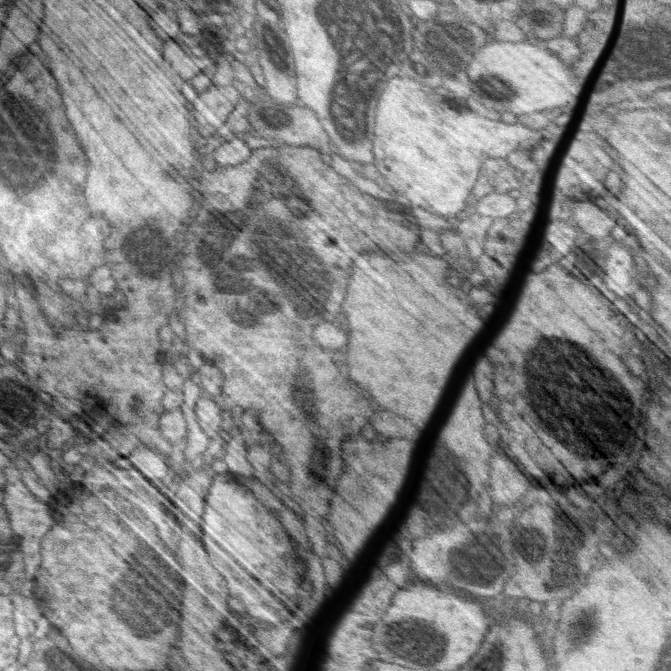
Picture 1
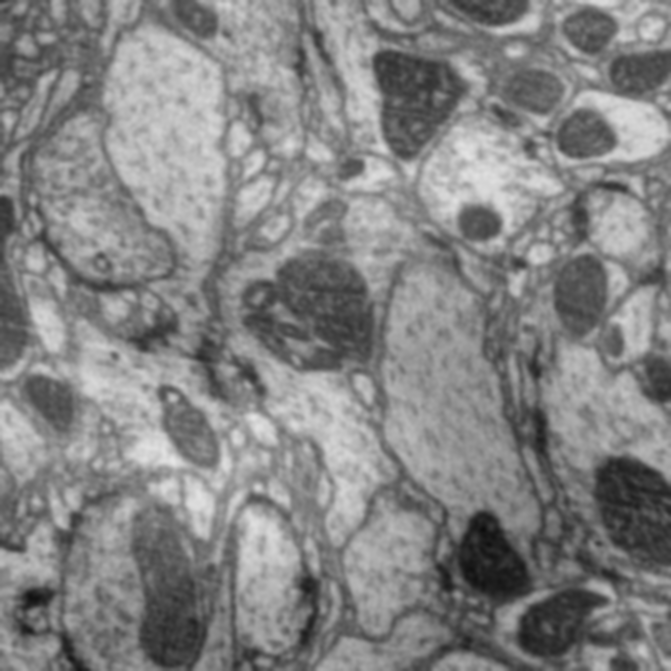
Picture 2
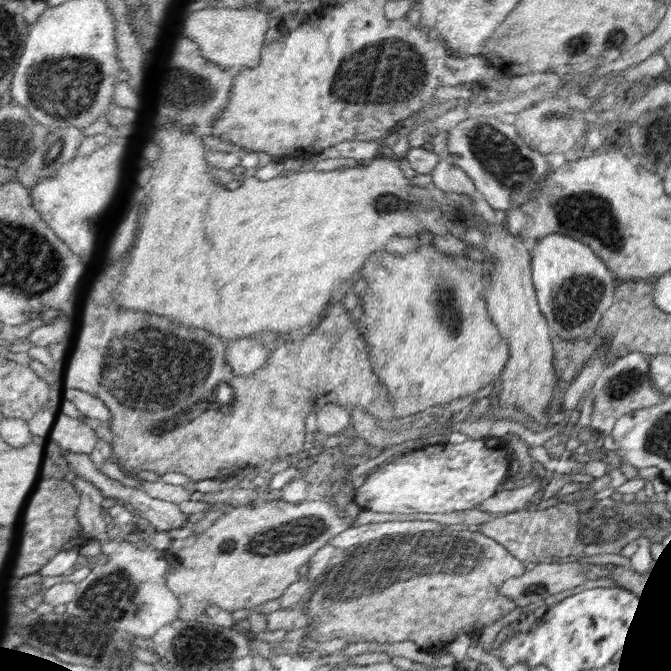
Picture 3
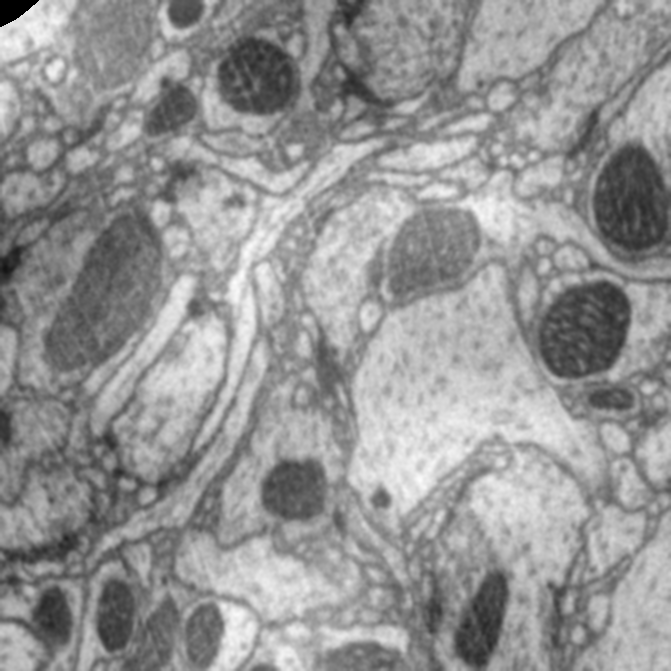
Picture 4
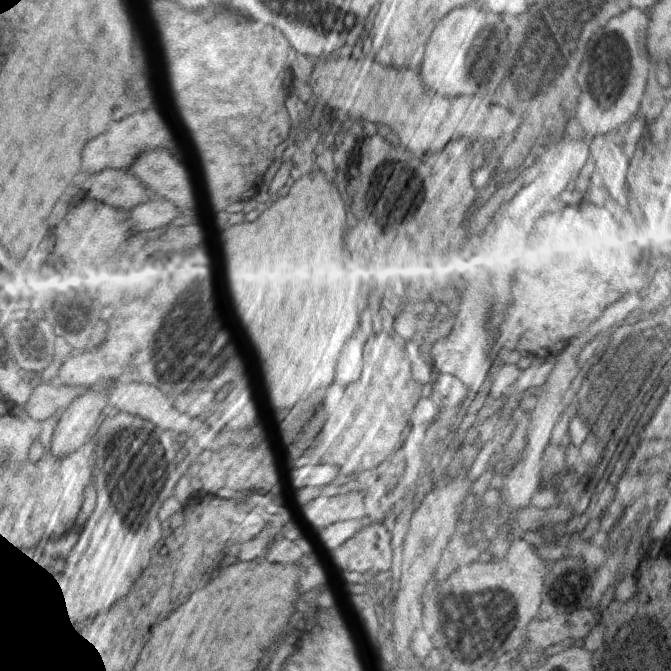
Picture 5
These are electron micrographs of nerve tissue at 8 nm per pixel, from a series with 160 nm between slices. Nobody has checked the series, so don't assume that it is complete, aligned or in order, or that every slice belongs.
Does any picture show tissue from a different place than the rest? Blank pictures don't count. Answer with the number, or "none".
none

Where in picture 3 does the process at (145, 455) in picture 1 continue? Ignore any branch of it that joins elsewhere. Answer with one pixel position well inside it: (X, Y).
(355, 536)

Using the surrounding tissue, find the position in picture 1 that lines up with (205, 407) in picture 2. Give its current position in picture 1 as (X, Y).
(157, 401)

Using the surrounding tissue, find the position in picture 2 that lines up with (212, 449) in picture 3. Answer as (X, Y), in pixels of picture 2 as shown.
(261, 354)

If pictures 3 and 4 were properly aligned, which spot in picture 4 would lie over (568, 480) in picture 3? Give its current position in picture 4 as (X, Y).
(71, 499)

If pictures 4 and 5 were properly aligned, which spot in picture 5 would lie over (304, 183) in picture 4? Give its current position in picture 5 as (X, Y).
(428, 492)

